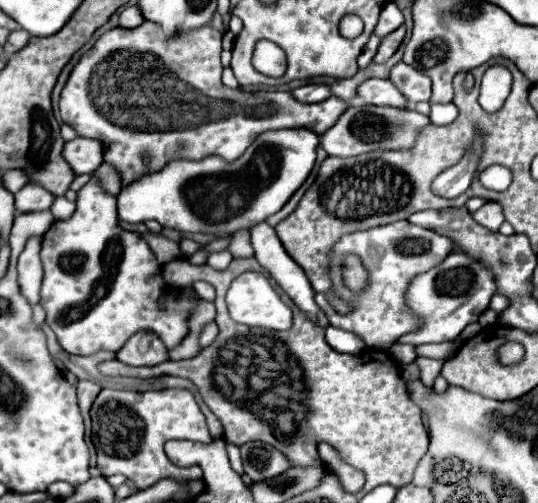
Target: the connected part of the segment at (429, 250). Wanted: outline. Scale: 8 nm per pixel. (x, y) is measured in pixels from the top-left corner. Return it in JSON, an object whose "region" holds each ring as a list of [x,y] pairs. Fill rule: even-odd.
{"region":[[[408,220],[380,226],[380,228],[372,228],[368,232],[354,232],[354,234],[342,236],[332,252],[330,278],[334,282],[336,294],[340,298],[352,302],[356,306],[356,310],[350,316],[336,314],[336,310],[328,304],[326,294],[316,294],[316,304],[326,314],[328,322],[332,326],[348,330],[348,332],[356,332],[366,342],[368,348],[388,350],[394,342],[398,342],[400,336],[418,330],[420,322],[422,322],[406,304],[406,290],[408,290],[410,282],[418,274],[428,272],[430,268],[438,266],[452,250],[454,250],[454,242],[450,238],[440,236],[428,228],[414,226]],[[348,254],[356,254],[362,260],[368,274],[372,274],[372,282],[368,282],[366,290],[362,290],[360,294],[354,294],[344,284],[344,278],[340,276],[342,274],[342,260]]]}

